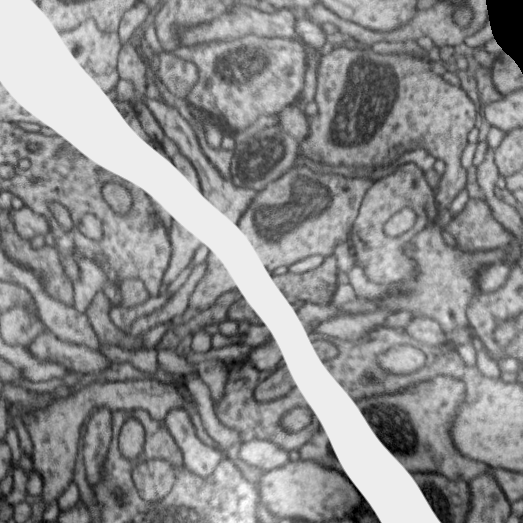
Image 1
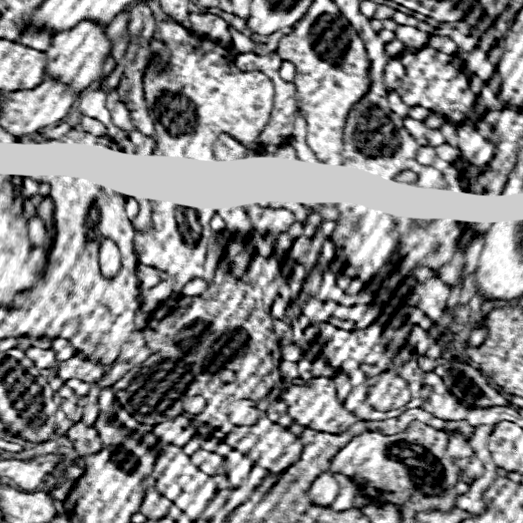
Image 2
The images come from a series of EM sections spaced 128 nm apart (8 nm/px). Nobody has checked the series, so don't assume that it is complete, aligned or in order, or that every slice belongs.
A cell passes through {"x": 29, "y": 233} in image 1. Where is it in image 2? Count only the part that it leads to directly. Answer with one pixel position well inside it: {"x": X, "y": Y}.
{"x": 178, "y": 428}

